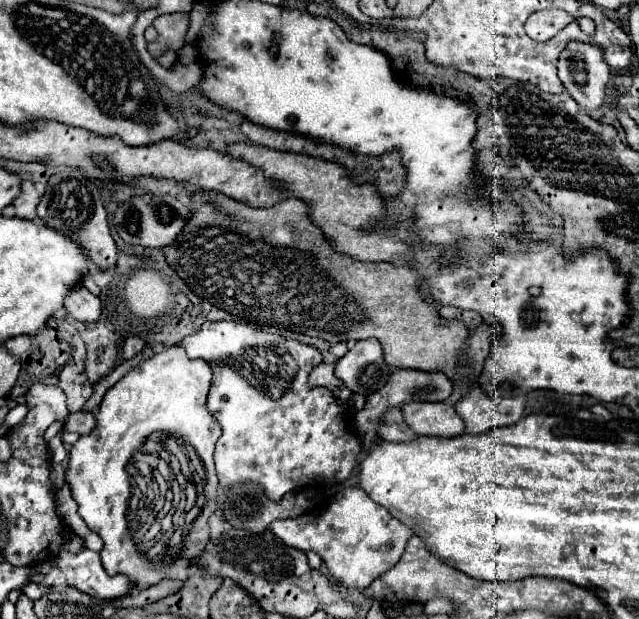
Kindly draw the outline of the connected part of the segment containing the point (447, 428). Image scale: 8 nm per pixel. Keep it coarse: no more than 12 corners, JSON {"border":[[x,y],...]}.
{"border":[[408,402],[418,436],[456,438],[464,420],[446,402]]}

